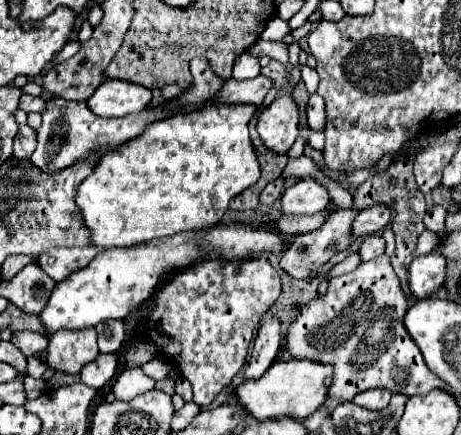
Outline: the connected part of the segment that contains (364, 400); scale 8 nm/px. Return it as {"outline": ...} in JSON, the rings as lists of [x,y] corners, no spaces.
{"outline":[[[369,390],[369,392],[361,392],[353,398],[353,402],[361,408],[367,408],[367,410],[375,410],[375,412],[381,412],[389,406],[391,402],[391,392],[387,390]]]}

